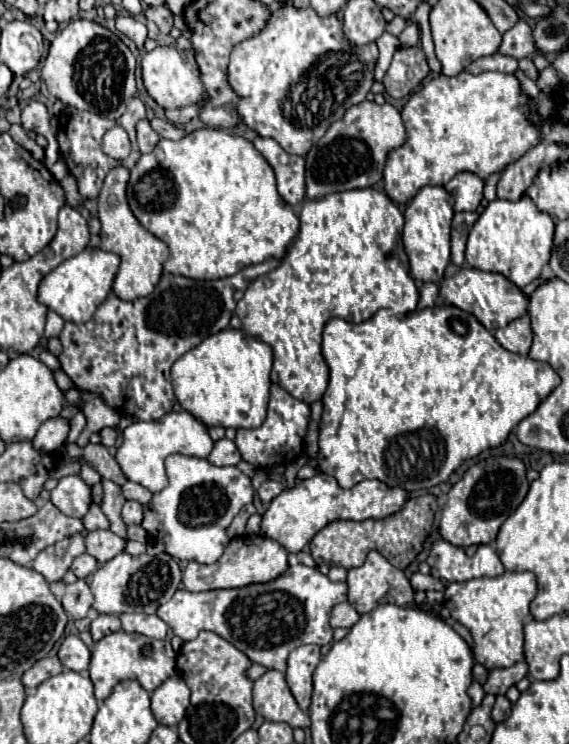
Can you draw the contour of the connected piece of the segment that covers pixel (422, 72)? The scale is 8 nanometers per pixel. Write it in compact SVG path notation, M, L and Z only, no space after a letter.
M400 48L394 52L388 74L384 76L384 88L392 98L406 98L428 74L430 68L422 48Z

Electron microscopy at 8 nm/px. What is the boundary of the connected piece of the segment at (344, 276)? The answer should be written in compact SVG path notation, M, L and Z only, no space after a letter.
M368 187L326 194L318 200L306 198L298 218L300 232L286 258L276 270L266 272L250 282L244 298L236 306L236 314L242 320L246 334L252 334L272 346L274 359L270 380L273 384L282 386L294 398L312 404L322 398L330 378L330 370L322 354L322 330L326 322L342 316L344 320L358 324L370 320L378 310L384 308L402 318L402 314L416 310L420 292L410 276L410 262L402 244L404 216L384 192Z

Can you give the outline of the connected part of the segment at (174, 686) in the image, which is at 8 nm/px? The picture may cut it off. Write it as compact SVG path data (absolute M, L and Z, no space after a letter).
M172 676L152 692L150 700L156 720L164 726L176 728L190 706L190 688L180 676Z

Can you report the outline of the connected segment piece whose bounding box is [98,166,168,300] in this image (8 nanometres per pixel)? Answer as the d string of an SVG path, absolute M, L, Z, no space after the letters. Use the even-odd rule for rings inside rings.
M118 166L114 170L108 172L106 180L104 180L104 188L100 192L100 198L98 198L98 218L102 222L102 232L100 232L100 248L106 250L106 252L114 252L120 256L120 270L116 274L116 280L114 280L114 286L112 286L112 292L122 298L122 300L136 300L136 298L142 298L142 296L148 296L154 286L158 284L160 280L160 274L162 274L162 264L164 260L168 258L168 246L156 238L154 234L150 234L140 222L138 218L134 218L130 206L128 206L128 200L126 200L126 186L128 186L128 170ZM114 194L118 198L118 206L116 208L110 208L106 198Z

